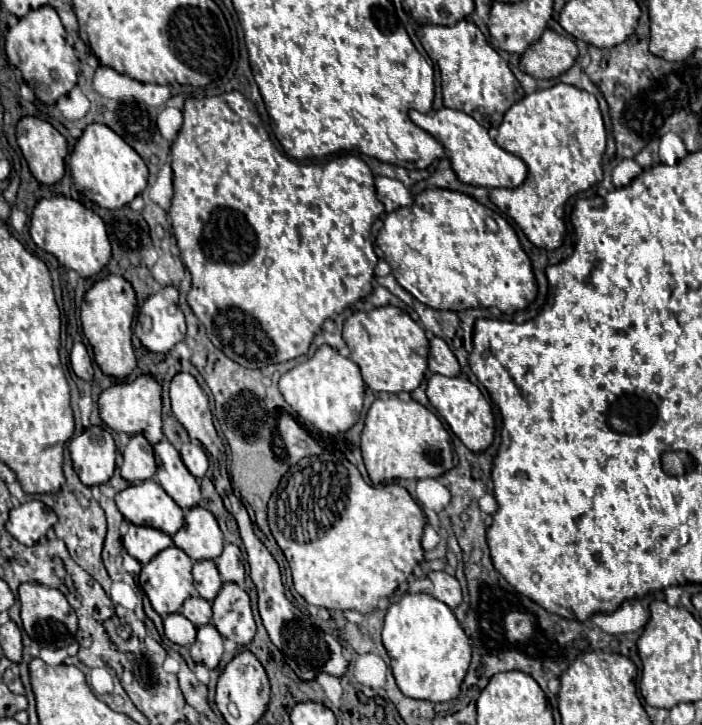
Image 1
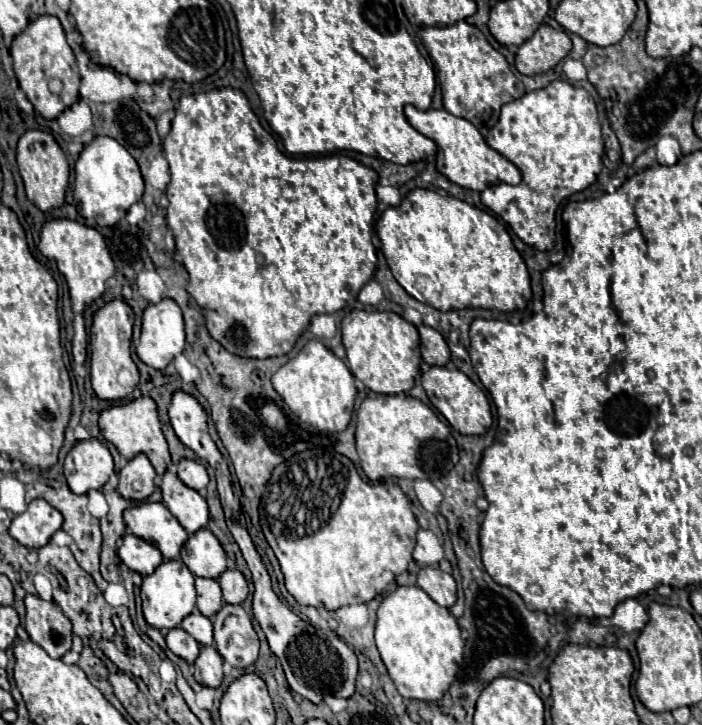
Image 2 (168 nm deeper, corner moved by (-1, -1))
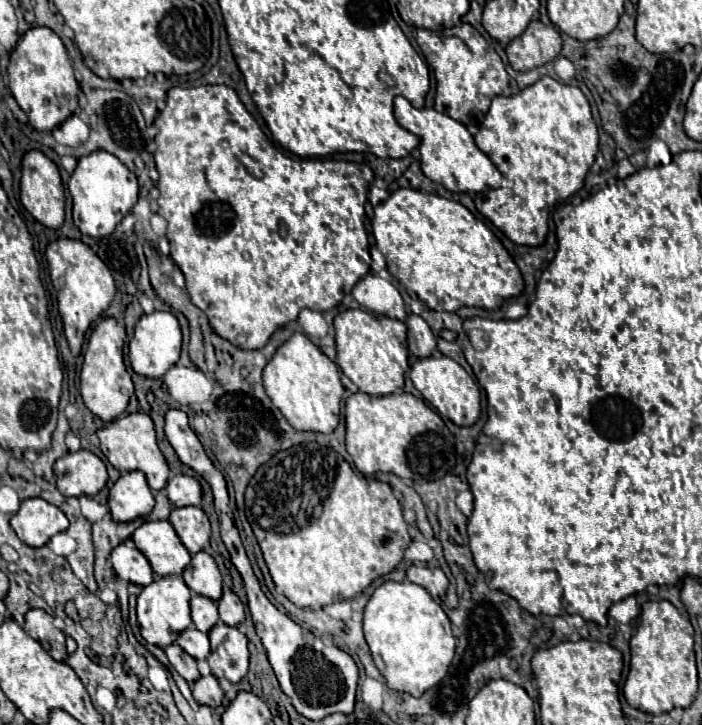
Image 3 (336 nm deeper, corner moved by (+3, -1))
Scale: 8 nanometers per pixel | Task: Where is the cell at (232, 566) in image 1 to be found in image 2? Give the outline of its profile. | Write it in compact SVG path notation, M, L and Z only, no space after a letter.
M228 568L224 570L224 574L218 578L218 584L222 588L222 598L224 602L230 604L242 604L246 594L248 594L248 586L246 586L246 578L238 568Z

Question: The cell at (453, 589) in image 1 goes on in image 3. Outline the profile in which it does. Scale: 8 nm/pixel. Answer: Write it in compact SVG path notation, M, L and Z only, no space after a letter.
M410 566L406 570L406 578L422 588L428 590L428 594L436 600L442 602L442 598L446 596L446 588L448 588L448 578L440 568L426 568L426 566Z

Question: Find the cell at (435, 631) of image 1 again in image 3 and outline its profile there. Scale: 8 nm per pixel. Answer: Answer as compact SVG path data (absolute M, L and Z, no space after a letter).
M388 580L374 590L364 608L364 638L386 684L412 696L422 696L446 676L456 648L456 638L442 606L424 588L408 580Z

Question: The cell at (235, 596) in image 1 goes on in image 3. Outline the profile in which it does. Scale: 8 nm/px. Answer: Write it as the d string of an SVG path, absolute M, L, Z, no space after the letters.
M216 624L210 636L210 672L220 680L226 678L228 682L240 682L248 672L248 638L238 628L228 628L226 624Z

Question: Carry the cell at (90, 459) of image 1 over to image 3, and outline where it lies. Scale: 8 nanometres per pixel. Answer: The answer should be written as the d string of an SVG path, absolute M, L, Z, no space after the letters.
M78 450L56 460L54 474L64 496L96 496L108 482L104 462L88 450Z

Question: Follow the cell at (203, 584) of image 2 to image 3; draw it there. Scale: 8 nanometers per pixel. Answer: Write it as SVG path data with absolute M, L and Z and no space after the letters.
M194 594L192 600L190 600L190 606L192 606L192 622L194 622L194 626L200 632L208 634L216 626L216 622L218 622L216 602L204 600L204 596L196 596Z

